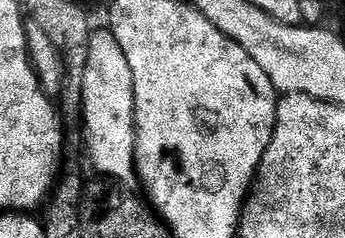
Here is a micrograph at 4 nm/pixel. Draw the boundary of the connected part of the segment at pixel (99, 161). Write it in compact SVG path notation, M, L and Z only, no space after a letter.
M97 29L90 40L90 56L84 69L82 84L82 123L84 122L84 146L88 149L88 158L100 174L109 174L109 179L122 184L135 181L136 172L136 101L134 100L134 76L130 72L130 63L126 61L126 52L118 44L111 29Z

